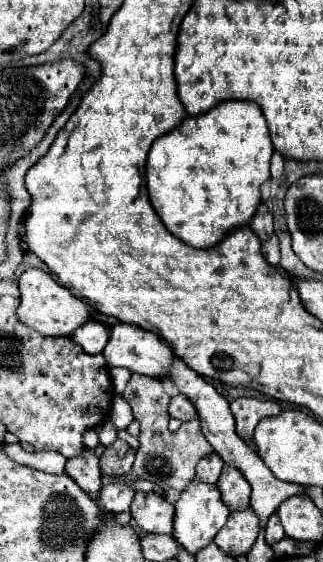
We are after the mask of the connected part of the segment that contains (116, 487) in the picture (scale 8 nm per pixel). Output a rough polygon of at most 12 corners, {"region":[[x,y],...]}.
{"region":[[126,483],[100,489],[98,503],[106,511],[130,509],[136,491]]}

